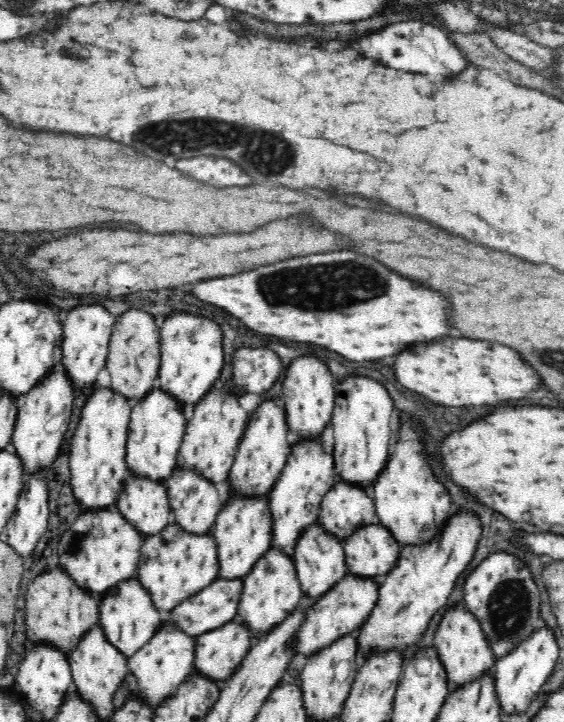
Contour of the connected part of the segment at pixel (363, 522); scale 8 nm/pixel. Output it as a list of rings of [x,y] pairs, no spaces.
[[[338,480],[320,503],[317,524],[329,536],[344,542],[358,528],[378,526],[374,501],[366,492]]]

